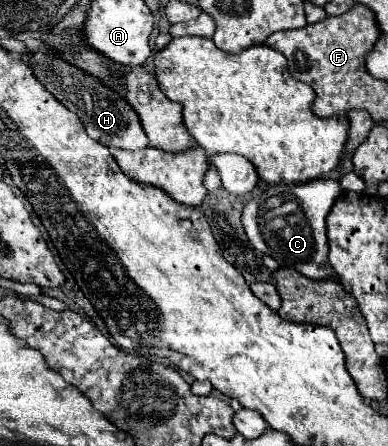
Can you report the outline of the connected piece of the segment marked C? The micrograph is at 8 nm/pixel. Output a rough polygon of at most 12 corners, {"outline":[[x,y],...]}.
{"outline":[[333,179],[265,185],[241,223],[263,255],[335,277],[325,217]]}

